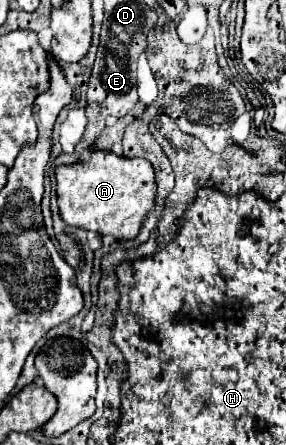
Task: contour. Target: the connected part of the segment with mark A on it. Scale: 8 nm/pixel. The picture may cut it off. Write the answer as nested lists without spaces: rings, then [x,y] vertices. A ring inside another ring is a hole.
[[[93,150],[93,154],[83,162],[57,166],[55,178],[61,218],[71,226],[101,236],[113,236],[115,240],[133,240],[155,206],[155,172],[151,162],[145,158],[123,158],[113,152]]]

